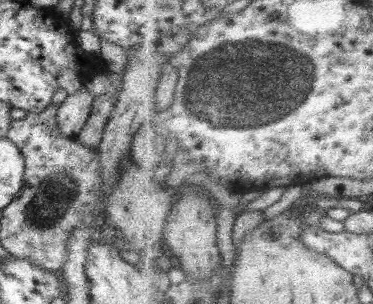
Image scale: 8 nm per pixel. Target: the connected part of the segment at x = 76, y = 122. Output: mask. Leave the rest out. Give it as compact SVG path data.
M86 86L74 94L67 95L57 109L57 120L62 135L66 135L70 139L77 137L90 117L94 98L95 96Z

